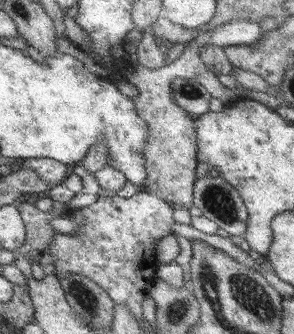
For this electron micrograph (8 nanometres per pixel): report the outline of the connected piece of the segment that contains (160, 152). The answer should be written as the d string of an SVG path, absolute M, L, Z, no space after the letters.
M236 20L232 23L220 26L210 32L196 32L196 40L192 40L184 46L184 50L178 59L168 65L164 64L158 69L150 69L141 64L132 66L132 72L127 73L127 81L139 89L139 94L134 97L134 103L138 115L148 123L150 134L146 138L145 170L147 171L147 183L139 186L139 191L150 192L156 196L168 200L174 208L192 208L196 168L198 168L198 131L194 117L174 101L172 84L178 78L198 80L215 99L219 99L224 106L233 105L241 98L228 89L218 78L218 75L204 64L200 51L206 45L214 44L227 48L228 46L250 46L262 41L264 31L256 22L248 20Z

